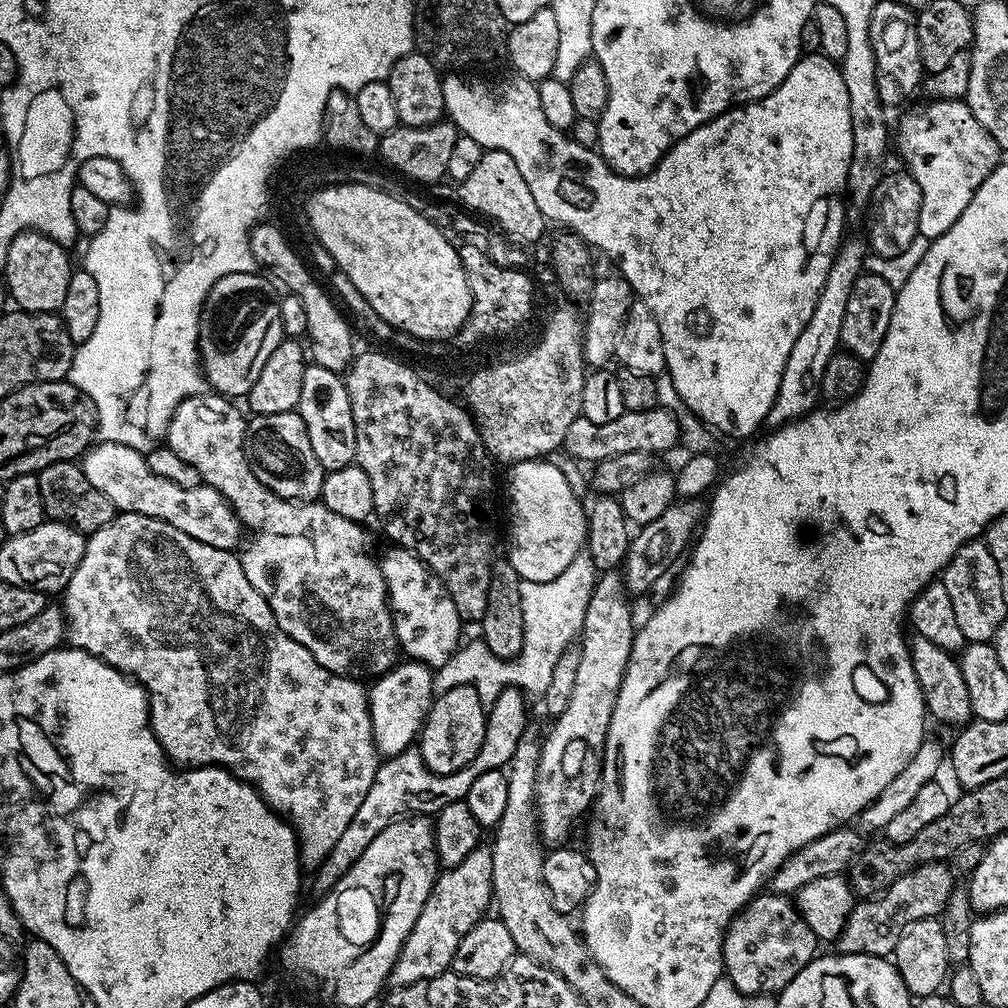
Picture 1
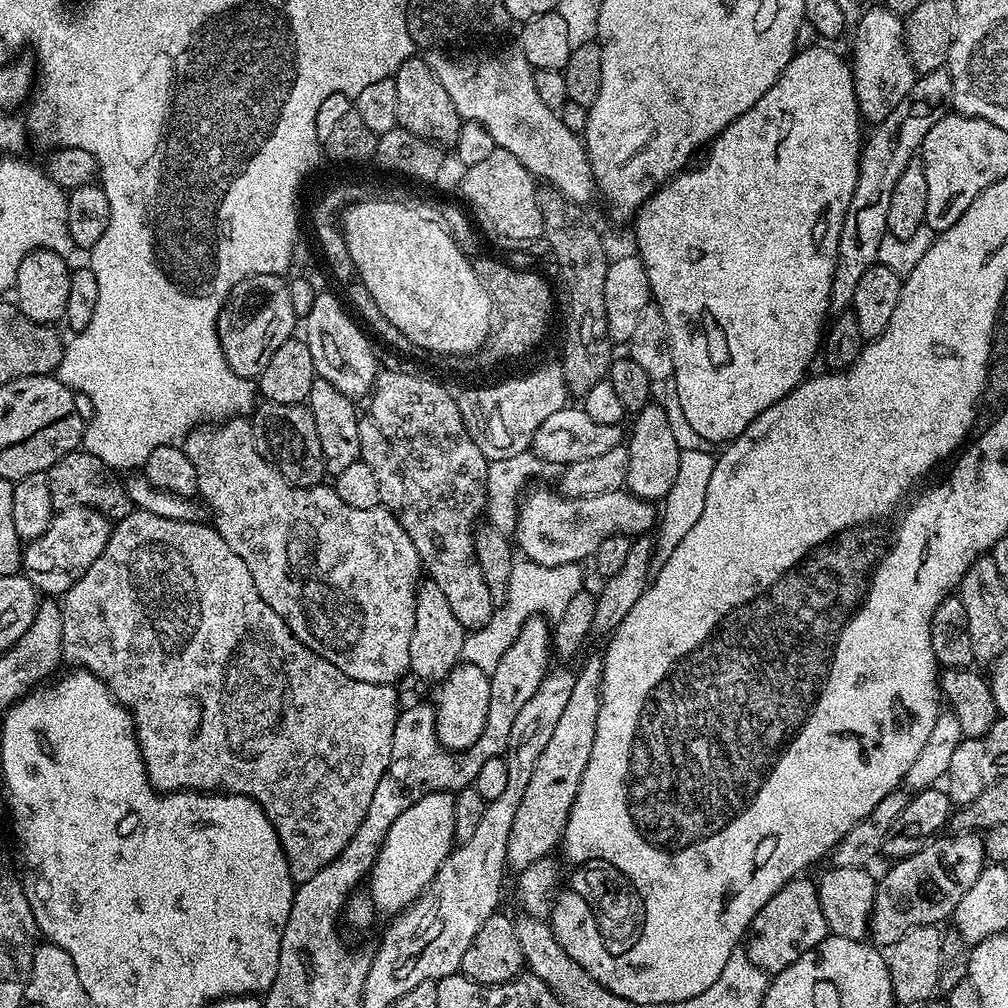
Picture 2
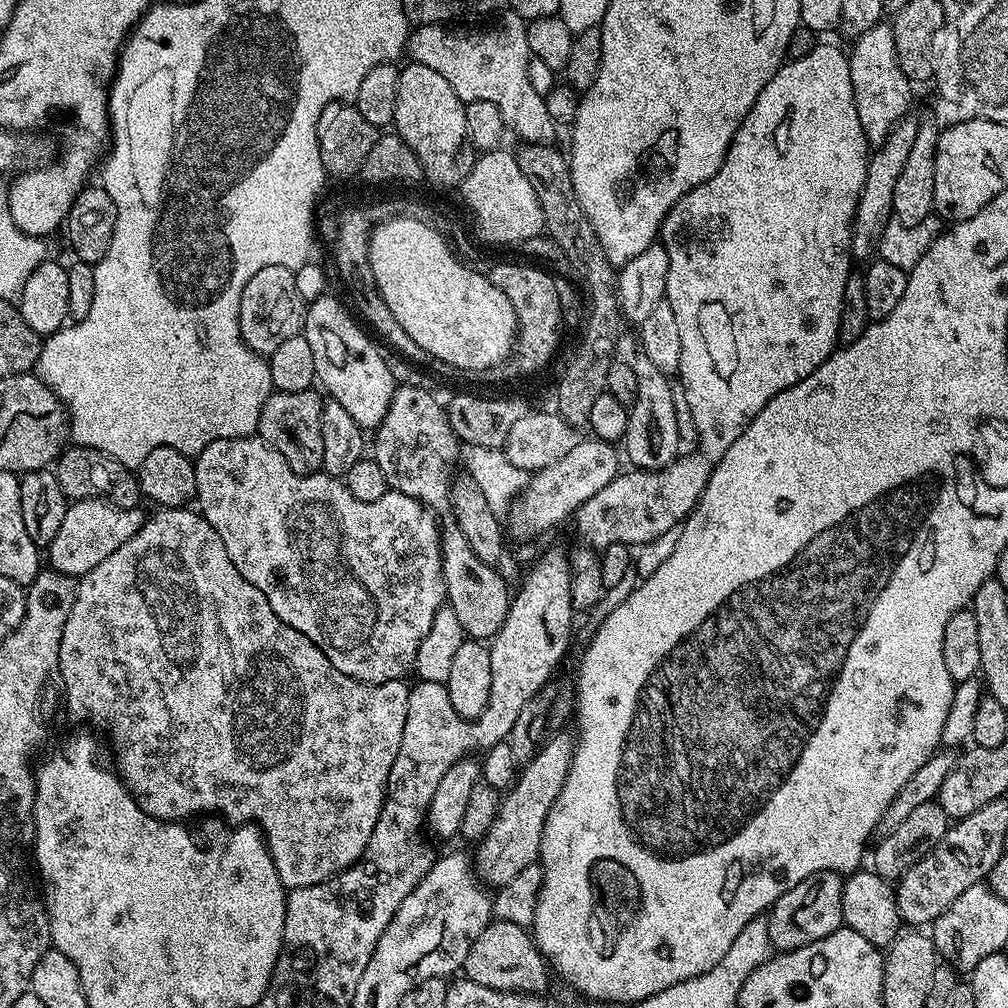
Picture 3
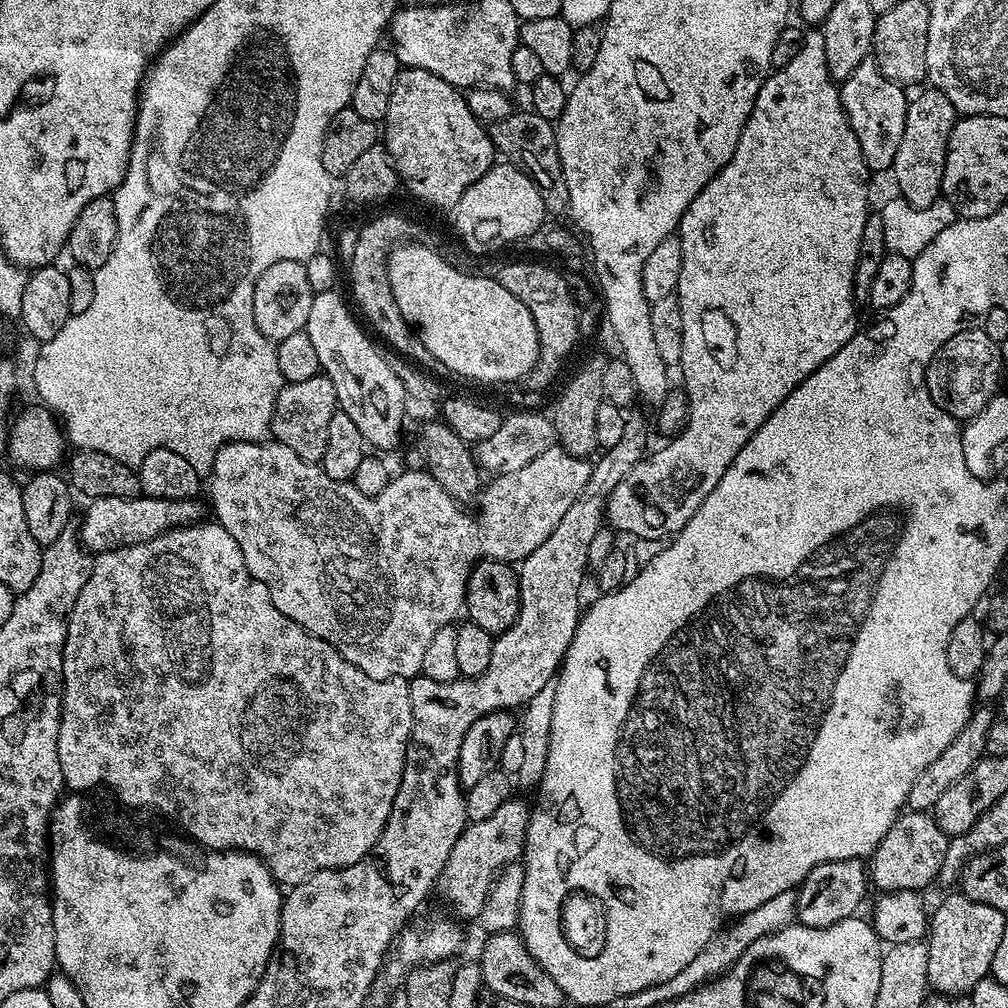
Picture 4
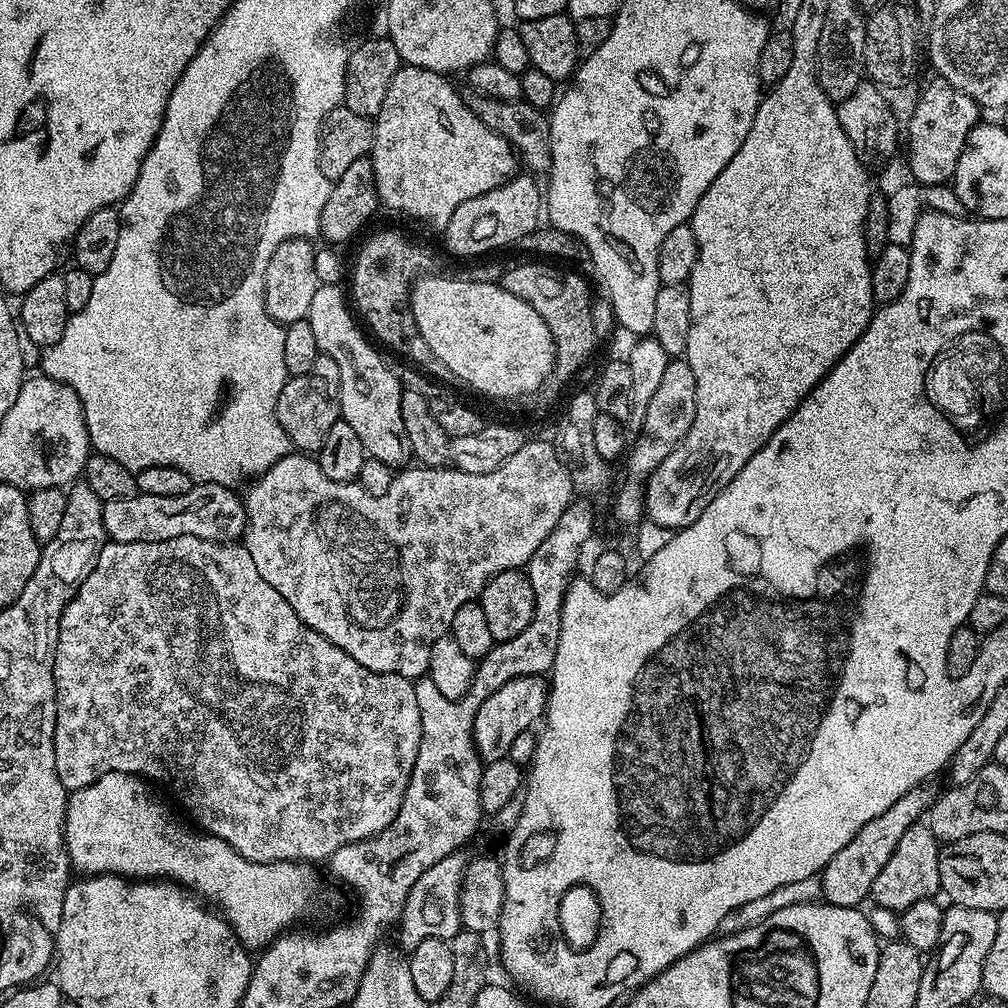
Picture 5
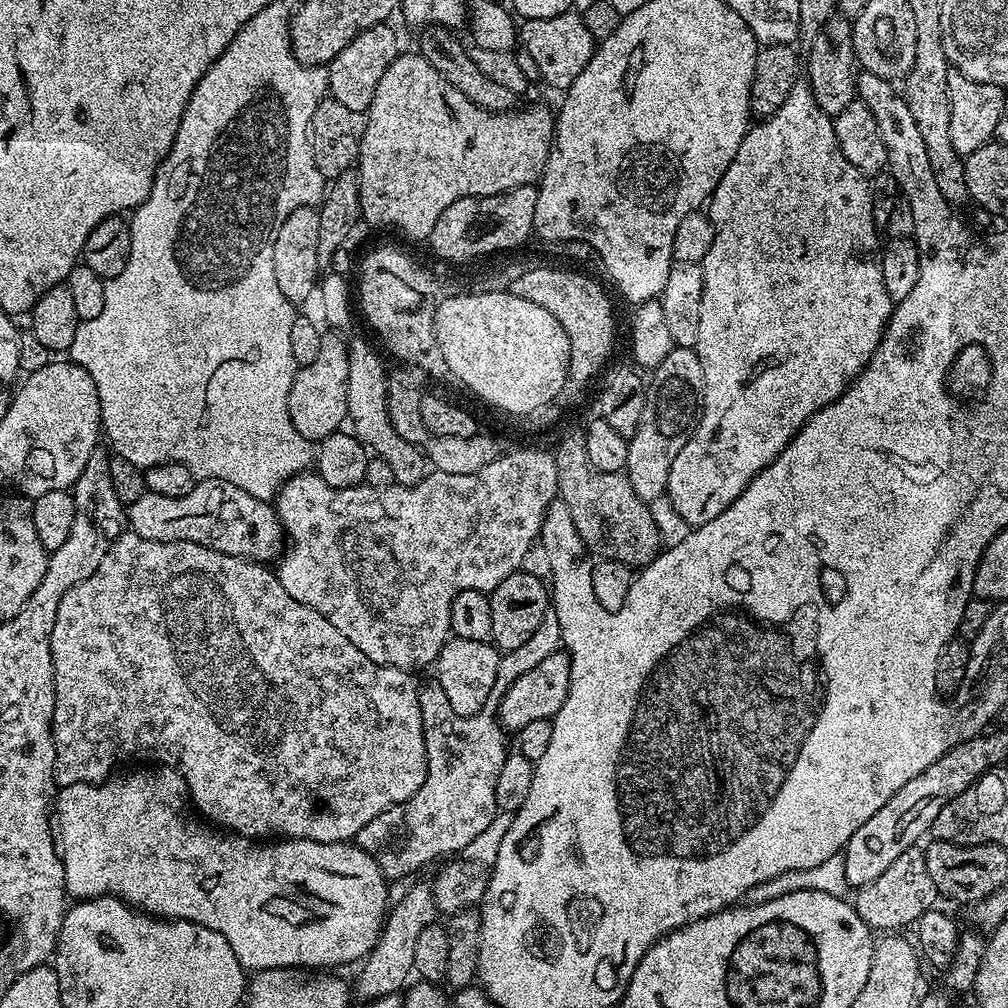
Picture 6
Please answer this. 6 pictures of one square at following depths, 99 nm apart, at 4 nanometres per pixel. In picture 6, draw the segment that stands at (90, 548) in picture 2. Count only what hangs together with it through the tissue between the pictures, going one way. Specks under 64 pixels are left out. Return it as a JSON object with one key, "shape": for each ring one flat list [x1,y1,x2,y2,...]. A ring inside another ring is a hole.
{"shape":[[197,480,194,490,182,498,162,498,162,494,145,491,138,502,127,505,126,524,131,532,142,538,158,542,189,540,222,554,257,562,275,561,286,547,284,527,275,507,221,480]]}

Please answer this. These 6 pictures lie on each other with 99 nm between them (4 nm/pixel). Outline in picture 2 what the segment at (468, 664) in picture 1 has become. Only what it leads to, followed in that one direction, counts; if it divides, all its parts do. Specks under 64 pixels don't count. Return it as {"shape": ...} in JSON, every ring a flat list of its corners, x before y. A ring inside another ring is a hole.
{"shape":[[517,559,510,570,510,586,506,590,506,598,493,611,490,622,481,628,471,629,465,635,463,663,473,664,484,672,492,673,529,616,542,615,555,620,563,614,566,604,584,588,582,569,580,564,574,563,550,567,536,564,533,560]]}

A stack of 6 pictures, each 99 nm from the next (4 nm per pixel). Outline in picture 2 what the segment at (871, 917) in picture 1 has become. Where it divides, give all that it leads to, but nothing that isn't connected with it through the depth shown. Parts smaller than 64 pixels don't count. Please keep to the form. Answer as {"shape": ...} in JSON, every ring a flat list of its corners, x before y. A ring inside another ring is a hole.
{"shape":[[975,832,940,834,929,840,921,852,910,854,904,860,895,861,891,867,884,877,882,875,879,877,872,907,870,940,876,946,891,946,918,926,927,924,936,926,941,923,939,920,947,921,958,906,958,902,962,902,962,894,966,894,970,886,974,886,978,874,986,867,984,841]]}

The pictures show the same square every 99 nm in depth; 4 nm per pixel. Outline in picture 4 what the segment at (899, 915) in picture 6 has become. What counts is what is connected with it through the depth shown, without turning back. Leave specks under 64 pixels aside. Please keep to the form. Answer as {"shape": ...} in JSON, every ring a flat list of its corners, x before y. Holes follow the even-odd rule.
{"shape":[[905,811,897,816,890,830,886,830,882,842,878,842,878,846,872,851,870,863,867,865,871,887,880,888,876,890,881,893,924,890,927,884,936,882,940,875,949,839,938,826,935,815]]}

